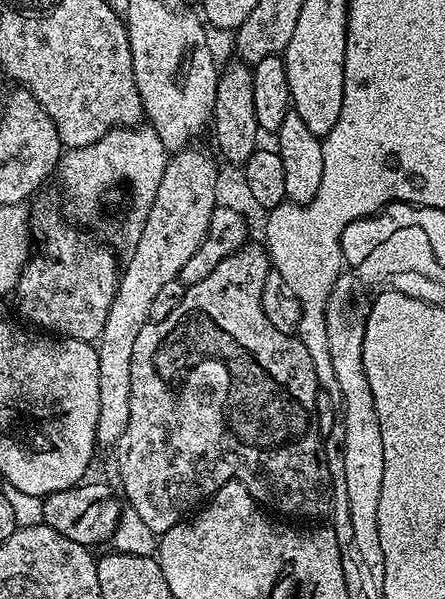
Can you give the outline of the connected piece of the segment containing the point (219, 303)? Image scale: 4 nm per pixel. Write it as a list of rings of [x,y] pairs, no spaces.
[[[248,243],[244,245],[242,249],[238,249],[233,255],[221,259],[221,263],[217,263],[217,267],[213,267],[213,271],[209,275],[205,275],[205,279],[201,279],[201,283],[187,286],[185,295],[181,299],[181,303],[177,303],[176,309],[163,321],[148,321],[145,327],[141,327],[141,335],[137,335],[137,343],[133,343],[133,375],[131,376],[131,390],[129,391],[129,427],[125,427],[125,435],[119,441],[117,446],[117,452],[119,452],[119,481],[123,484],[121,493],[125,498],[126,504],[136,515],[138,515],[141,519],[141,523],[145,523],[145,527],[149,527],[149,531],[153,534],[161,535],[165,531],[169,531],[169,527],[173,527],[178,521],[184,520],[184,518],[192,511],[198,510],[204,502],[216,493],[217,490],[221,487],[225,487],[225,483],[229,483],[230,481],[239,481],[255,496],[255,500],[259,502],[260,506],[266,507],[268,510],[276,509],[276,511],[271,511],[274,511],[276,514],[284,513],[284,515],[279,515],[282,515],[287,519],[299,519],[295,517],[323,516],[323,518],[326,518],[328,514],[332,512],[333,498],[331,496],[331,472],[327,466],[327,461],[323,457],[324,438],[320,437],[316,425],[315,404],[317,403],[317,393],[320,391],[317,371],[313,367],[313,355],[309,355],[305,343],[301,343],[298,336],[277,331],[277,327],[273,327],[273,323],[269,323],[269,315],[265,315],[265,307],[261,303],[261,295],[265,291],[265,279],[267,278],[268,273],[272,272],[272,269],[273,266],[270,256],[262,244],[254,245],[254,243]]]

